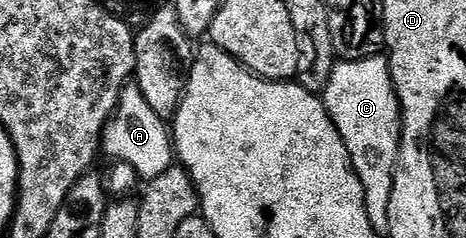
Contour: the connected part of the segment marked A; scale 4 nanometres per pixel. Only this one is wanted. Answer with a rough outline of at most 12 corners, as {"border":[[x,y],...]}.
{"border":[[124,86],[103,152],[153,181],[174,165],[165,118]]}

